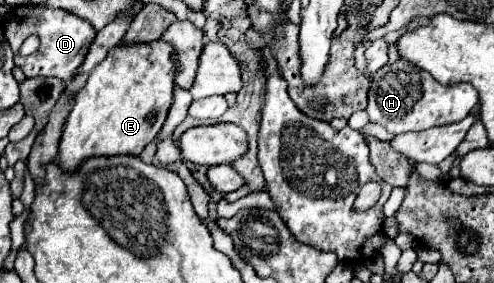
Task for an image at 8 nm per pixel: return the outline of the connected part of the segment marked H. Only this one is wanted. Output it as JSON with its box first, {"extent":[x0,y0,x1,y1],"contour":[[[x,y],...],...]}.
{"extent":[368,60,478,134],"contour":[[[398,60],[382,66],[372,74],[368,92],[368,116],[370,122],[384,126],[392,134],[420,132],[432,126],[444,126],[460,122],[478,104],[478,92],[470,84],[442,86],[432,78],[430,72],[416,68],[412,62]]]}

